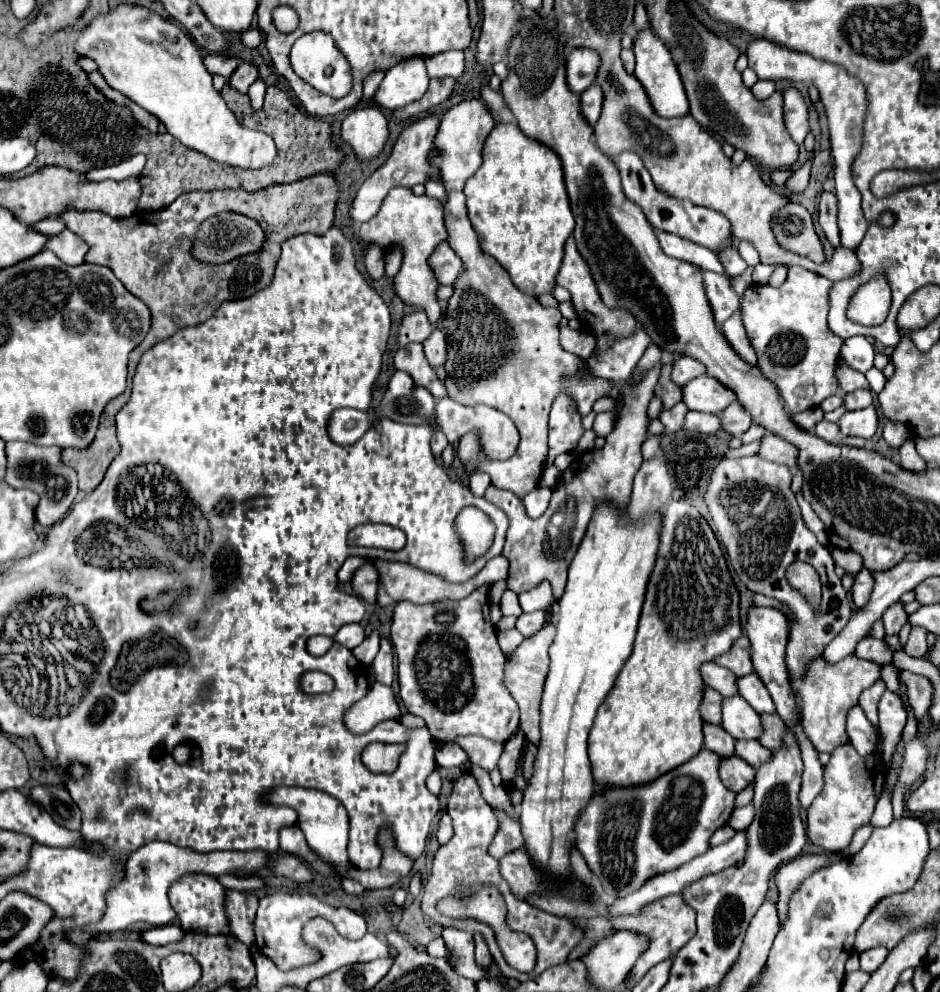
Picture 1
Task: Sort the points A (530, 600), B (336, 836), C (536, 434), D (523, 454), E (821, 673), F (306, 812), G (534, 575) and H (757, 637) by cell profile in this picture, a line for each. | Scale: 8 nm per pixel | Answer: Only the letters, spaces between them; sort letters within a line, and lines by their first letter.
A
B F
C D
E
G
H

